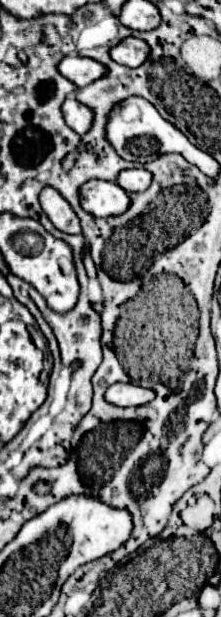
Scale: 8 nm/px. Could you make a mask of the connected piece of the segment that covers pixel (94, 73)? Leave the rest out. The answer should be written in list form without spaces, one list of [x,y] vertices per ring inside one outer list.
[[[76,55],[76,57],[64,57],[58,63],[58,73],[66,77],[70,83],[74,83],[76,87],[86,87],[98,77],[102,77],[106,73],[106,67],[96,63],[94,59]]]

